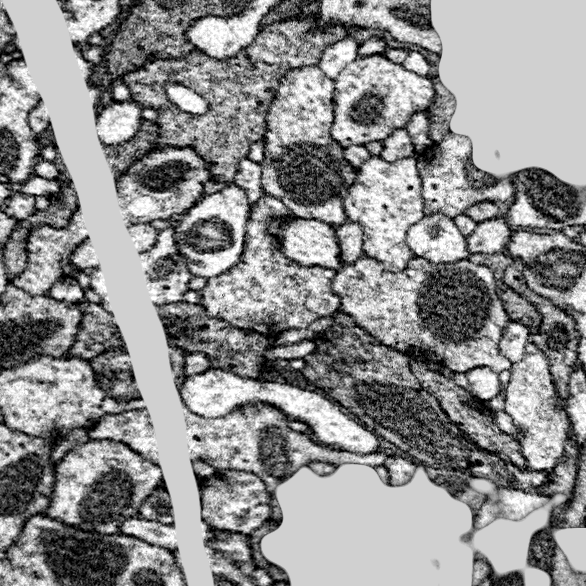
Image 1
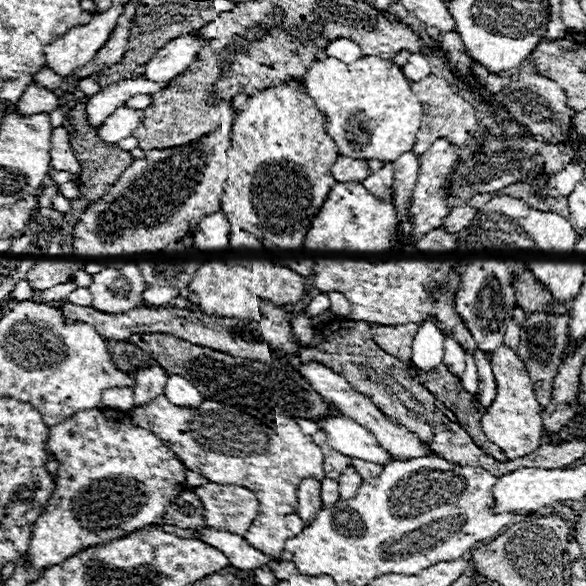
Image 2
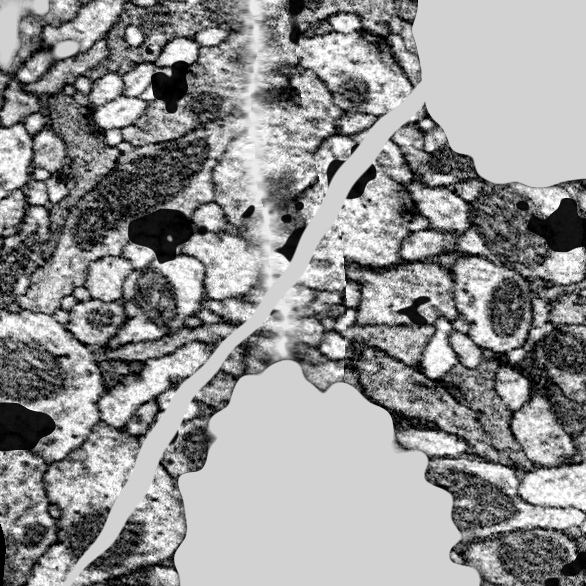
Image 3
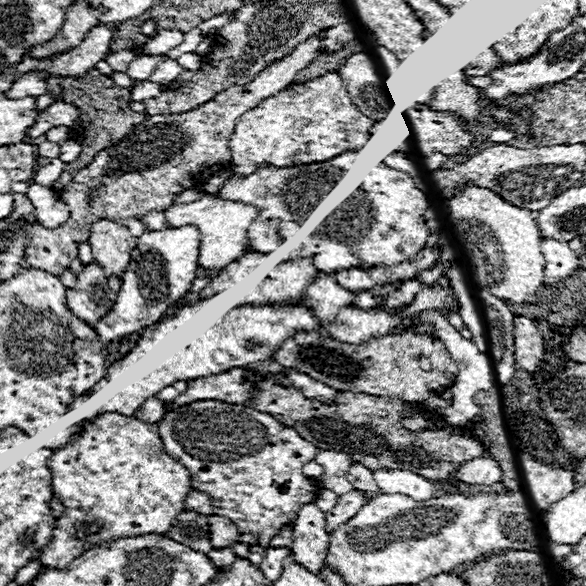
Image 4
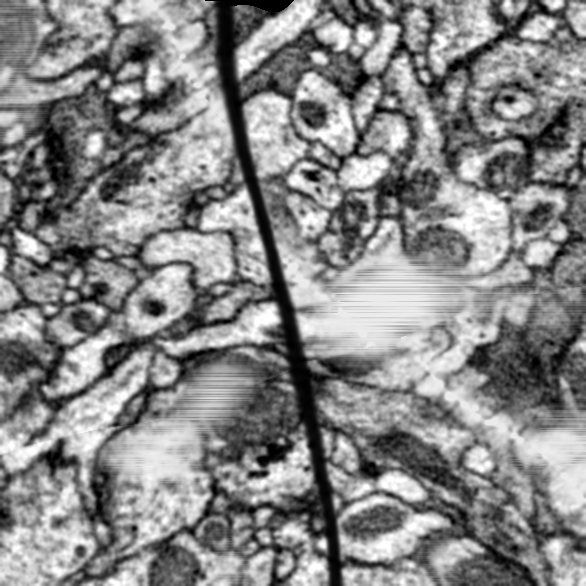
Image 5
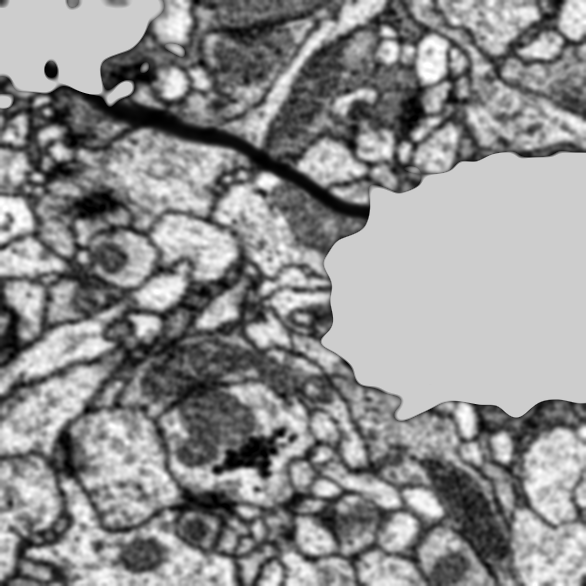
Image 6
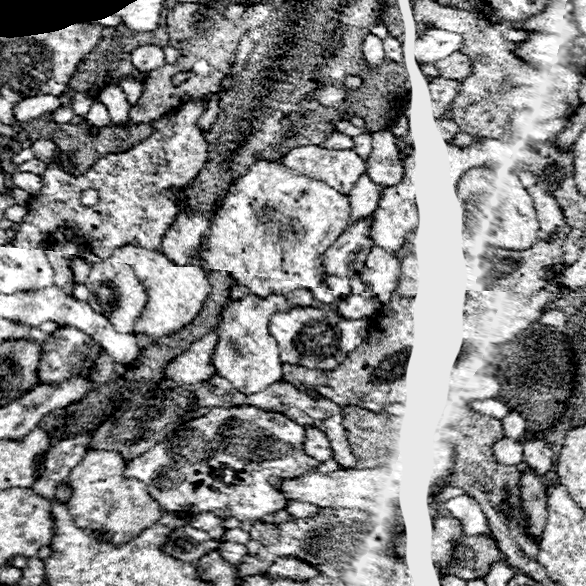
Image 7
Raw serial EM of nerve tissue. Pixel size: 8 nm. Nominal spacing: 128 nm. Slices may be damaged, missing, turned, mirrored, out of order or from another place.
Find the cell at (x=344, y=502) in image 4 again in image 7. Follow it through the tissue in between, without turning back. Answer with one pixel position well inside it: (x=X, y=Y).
(x=288, y=569)

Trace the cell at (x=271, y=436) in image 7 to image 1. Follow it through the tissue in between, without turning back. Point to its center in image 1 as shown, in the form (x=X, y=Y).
(x=254, y=439)

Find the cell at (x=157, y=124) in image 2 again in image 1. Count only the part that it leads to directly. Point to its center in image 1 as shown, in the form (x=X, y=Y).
(x=239, y=91)

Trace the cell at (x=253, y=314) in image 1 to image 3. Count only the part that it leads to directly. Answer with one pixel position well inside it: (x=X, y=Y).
(x=237, y=310)

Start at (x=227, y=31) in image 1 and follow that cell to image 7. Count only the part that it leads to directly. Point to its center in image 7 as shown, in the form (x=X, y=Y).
(x=64, y=114)

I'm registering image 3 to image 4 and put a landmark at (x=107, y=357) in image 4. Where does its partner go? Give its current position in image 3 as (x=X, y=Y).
(x=95, y=380)

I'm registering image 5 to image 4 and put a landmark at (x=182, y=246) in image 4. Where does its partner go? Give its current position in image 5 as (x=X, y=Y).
(x=185, y=266)

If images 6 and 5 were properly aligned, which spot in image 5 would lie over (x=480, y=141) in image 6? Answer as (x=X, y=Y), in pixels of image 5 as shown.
(x=445, y=123)

